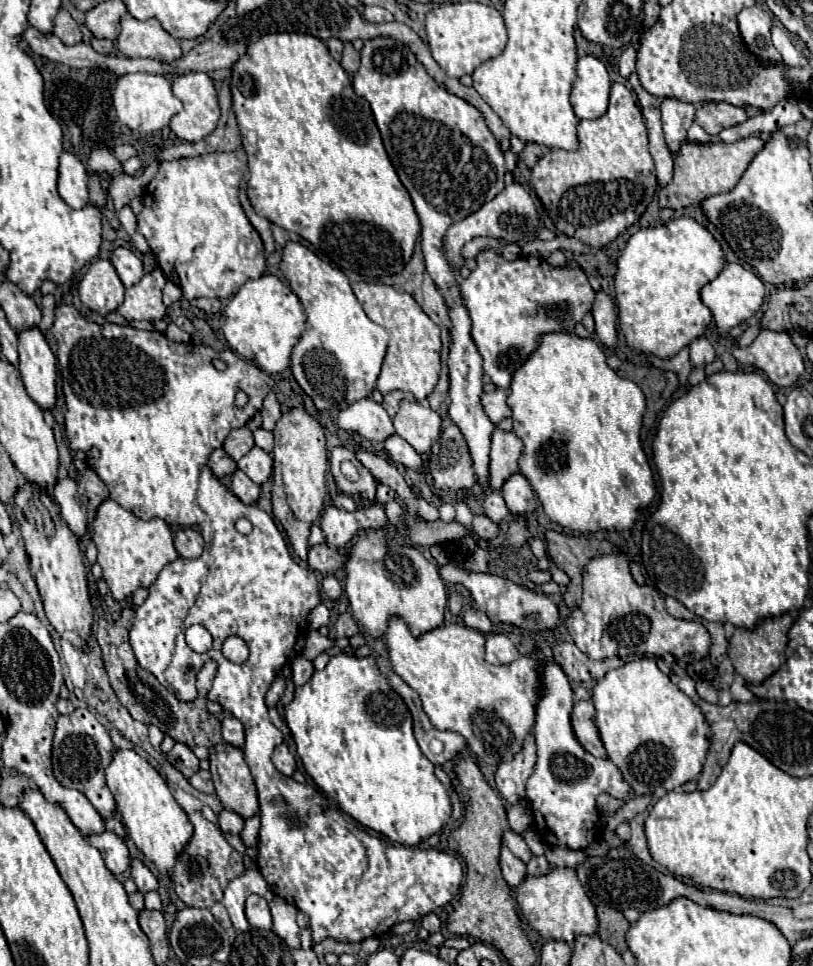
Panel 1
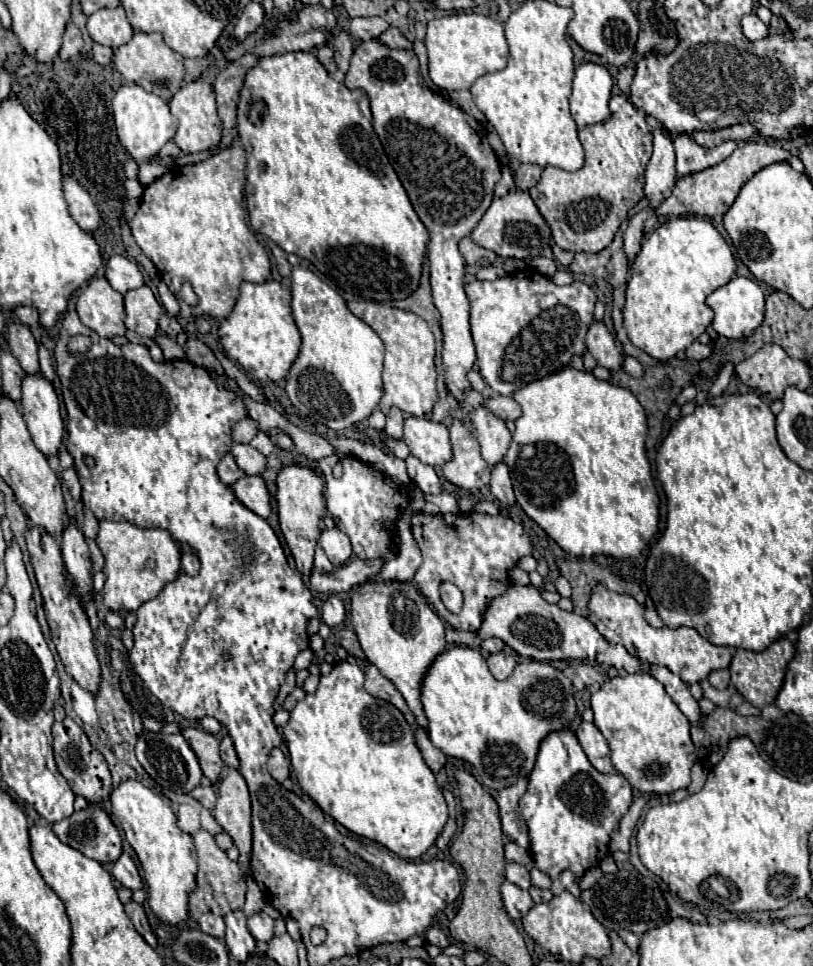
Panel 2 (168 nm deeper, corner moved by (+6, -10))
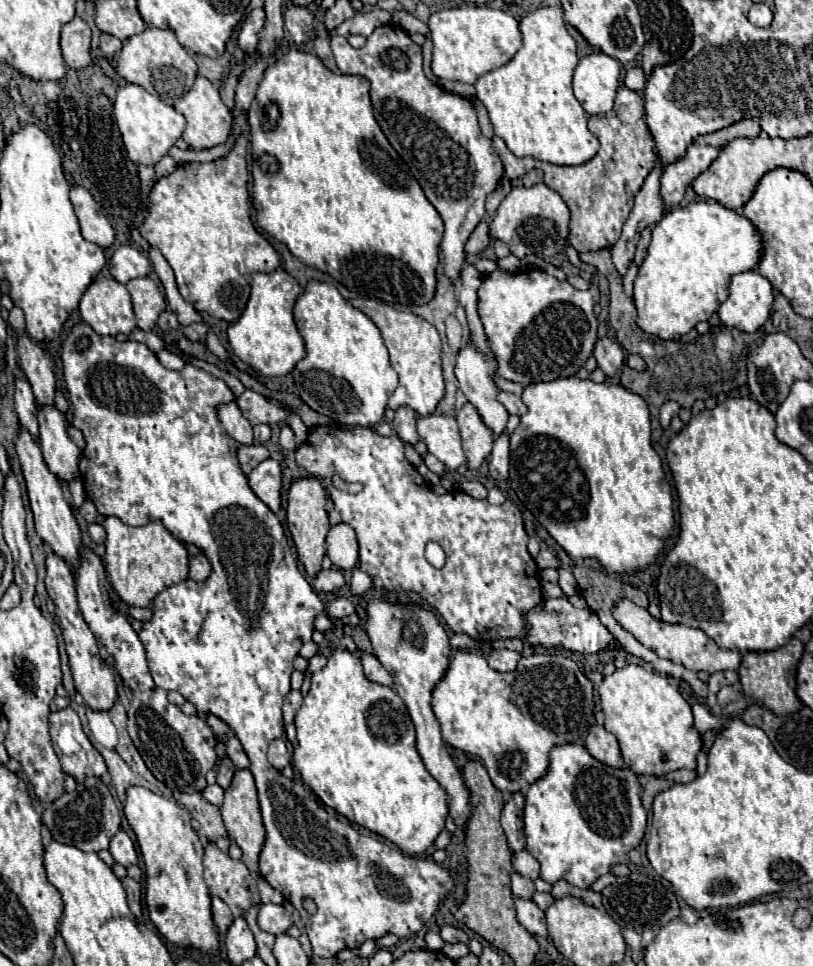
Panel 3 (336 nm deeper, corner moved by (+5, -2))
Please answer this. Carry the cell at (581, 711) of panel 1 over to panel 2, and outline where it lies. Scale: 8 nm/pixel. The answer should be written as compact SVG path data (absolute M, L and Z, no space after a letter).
M581 722L575 730L575 736L579 740L579 744L583 746L589 762L603 774L615 772L615 768L611 766L609 760L609 746L607 740L603 738L603 734L597 730L597 726L593 722Z

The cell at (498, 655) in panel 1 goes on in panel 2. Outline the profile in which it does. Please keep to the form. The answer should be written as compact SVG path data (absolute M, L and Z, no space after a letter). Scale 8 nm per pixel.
M497 652L497 654L489 654L487 656L487 666L489 666L489 672L497 678L497 680L505 680L513 668L515 668L515 658L511 654L505 654L505 652Z

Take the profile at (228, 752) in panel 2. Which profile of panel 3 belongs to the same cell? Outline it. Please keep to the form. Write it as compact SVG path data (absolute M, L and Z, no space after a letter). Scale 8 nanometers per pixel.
M230 736L226 740L226 752L228 752L228 756L236 768L248 768L250 766L250 760L248 760L248 756L246 756L246 752L244 752L244 748L236 736Z

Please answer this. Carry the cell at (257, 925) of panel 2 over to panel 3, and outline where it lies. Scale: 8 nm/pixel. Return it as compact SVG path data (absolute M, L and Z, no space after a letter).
M260 904L258 910L258 926L274 936L282 936L292 926L292 916L278 904Z

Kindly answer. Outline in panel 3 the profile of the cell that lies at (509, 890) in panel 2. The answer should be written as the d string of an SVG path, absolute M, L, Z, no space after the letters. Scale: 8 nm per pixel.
M514 898L516 900L516 912L518 912L518 922L534 936L542 936L542 938L550 938L548 930L546 930L546 918L544 912L534 904L534 900L522 900L522 898Z

